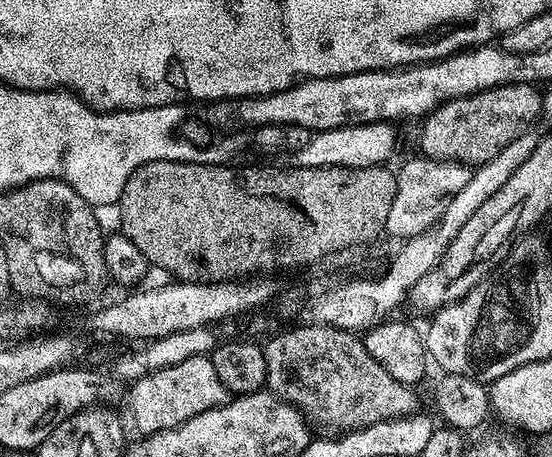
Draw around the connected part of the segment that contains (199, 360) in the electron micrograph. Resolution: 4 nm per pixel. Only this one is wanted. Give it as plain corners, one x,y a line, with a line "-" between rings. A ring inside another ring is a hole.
205,355
188,357
188,361
180,361
180,365
168,365
168,369
160,369
140,377
129,388
128,399
129,395
130,415
134,418
135,429
142,435
178,427
208,409
222,407
232,398
220,377
216,377
212,361

